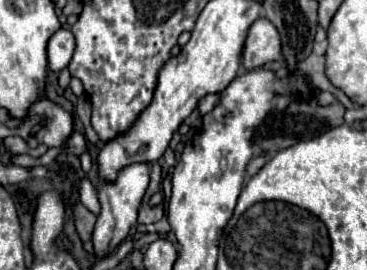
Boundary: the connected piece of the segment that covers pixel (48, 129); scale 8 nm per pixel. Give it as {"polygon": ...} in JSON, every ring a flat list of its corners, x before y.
{"polygon":[[46,97,38,99,38,101,34,101,30,105,26,119,34,117,34,115,40,115,42,121,48,119,48,123,42,125,34,135,28,137,30,147,36,147,40,143,44,143,48,147,58,147,72,133,72,117,70,117,70,113,64,111,54,101,46,99]]}

